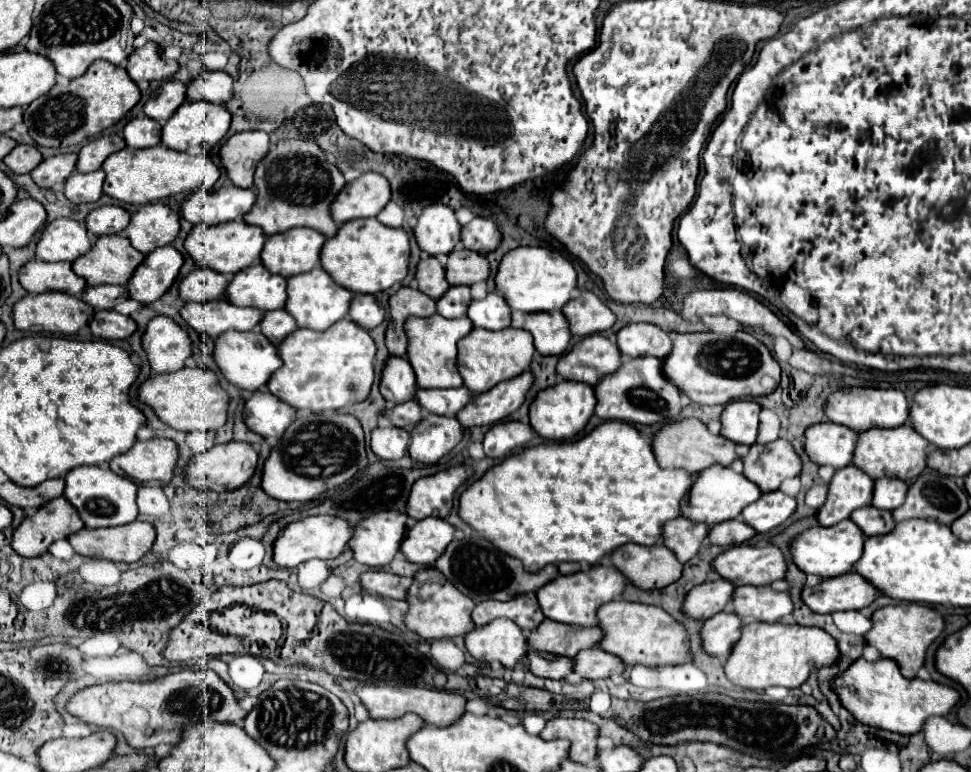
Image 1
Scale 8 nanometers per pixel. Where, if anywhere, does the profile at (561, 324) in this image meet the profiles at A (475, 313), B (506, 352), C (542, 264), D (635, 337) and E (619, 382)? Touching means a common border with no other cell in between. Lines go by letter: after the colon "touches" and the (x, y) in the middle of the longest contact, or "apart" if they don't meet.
A: touches (510, 317)
B: touches (527, 332)
C: touches (537, 311)
D: apart
E: apart

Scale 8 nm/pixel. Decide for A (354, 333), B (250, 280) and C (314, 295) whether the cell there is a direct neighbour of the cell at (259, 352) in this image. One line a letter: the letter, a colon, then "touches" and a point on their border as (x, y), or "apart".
A: touches (279, 367)
B: apart
C: apart

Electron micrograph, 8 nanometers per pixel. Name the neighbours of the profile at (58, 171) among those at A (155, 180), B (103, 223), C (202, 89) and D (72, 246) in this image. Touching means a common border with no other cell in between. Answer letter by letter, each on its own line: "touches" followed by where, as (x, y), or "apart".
A: apart
B: apart
C: apart
D: apart

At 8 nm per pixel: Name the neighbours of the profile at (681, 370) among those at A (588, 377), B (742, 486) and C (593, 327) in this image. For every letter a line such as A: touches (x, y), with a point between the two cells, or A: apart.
A: apart
B: apart
C: apart

